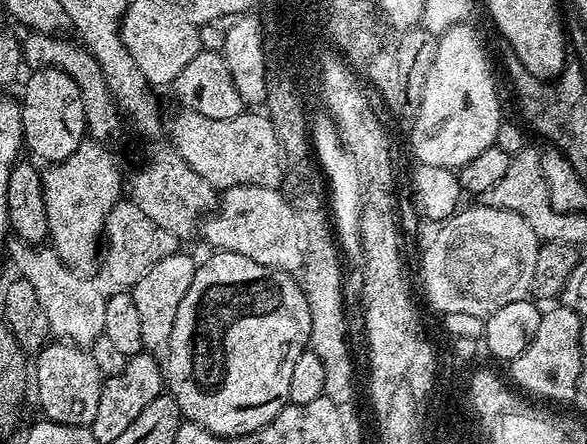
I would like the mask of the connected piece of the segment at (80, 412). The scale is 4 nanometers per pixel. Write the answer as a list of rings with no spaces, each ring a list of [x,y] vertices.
[[[55,340],[46,343],[44,349],[38,351],[35,361],[35,390],[37,386],[37,402],[45,413],[42,415],[50,422],[92,427],[95,412],[99,408],[99,392],[103,381],[92,355],[70,342]]]

